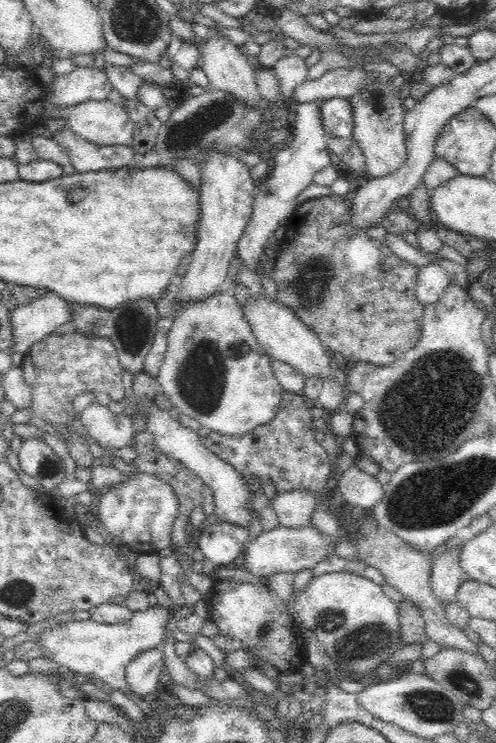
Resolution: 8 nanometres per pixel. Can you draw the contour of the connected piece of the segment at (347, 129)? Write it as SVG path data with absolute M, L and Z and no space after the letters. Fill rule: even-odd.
M328 98L322 99L320 104L322 110L322 123L324 123L324 131L328 138L340 137L351 138L354 123L354 113L352 113L352 105L348 99Z

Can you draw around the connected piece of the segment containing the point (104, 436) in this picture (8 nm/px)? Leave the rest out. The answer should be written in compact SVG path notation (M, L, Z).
M95 400L80 413L84 430L107 451L131 445L134 436L130 415L115 414L111 409L112 405L102 406Z

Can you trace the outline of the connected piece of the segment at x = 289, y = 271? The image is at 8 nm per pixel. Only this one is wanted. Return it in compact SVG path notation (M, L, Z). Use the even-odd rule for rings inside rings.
M333 193L296 206L293 216L284 223L285 233L273 267L277 299L311 327L329 354L340 354L350 364L366 362L387 366L420 340L425 305L418 302L414 294L419 267L392 254L386 244L387 231L381 224L368 230L352 228L349 209L344 195Z

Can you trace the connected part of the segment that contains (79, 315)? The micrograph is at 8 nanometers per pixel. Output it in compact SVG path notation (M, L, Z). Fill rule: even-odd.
M150 299L127 300L113 309L104 309L94 305L80 305L76 314L72 314L75 332L94 334L108 338L115 346L120 369L128 371L133 377L144 373L144 362L157 335L156 324L160 318L156 303Z

